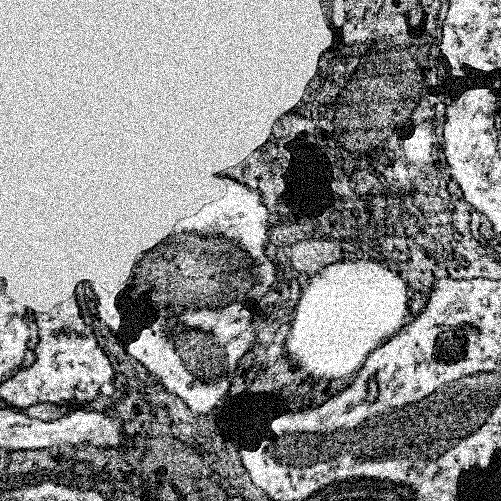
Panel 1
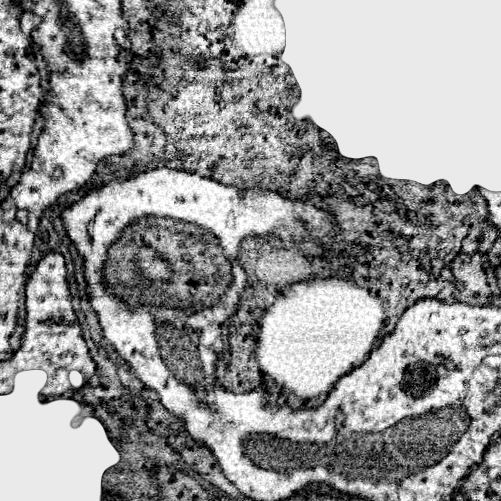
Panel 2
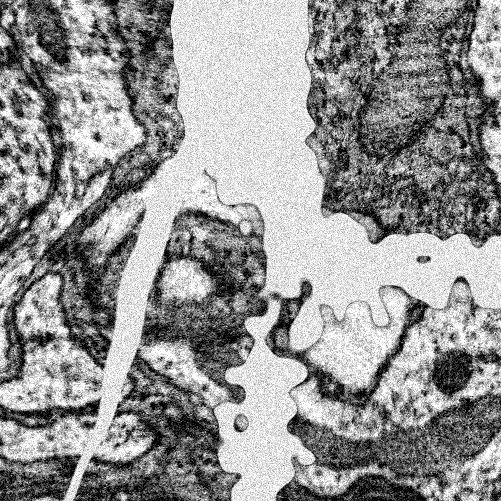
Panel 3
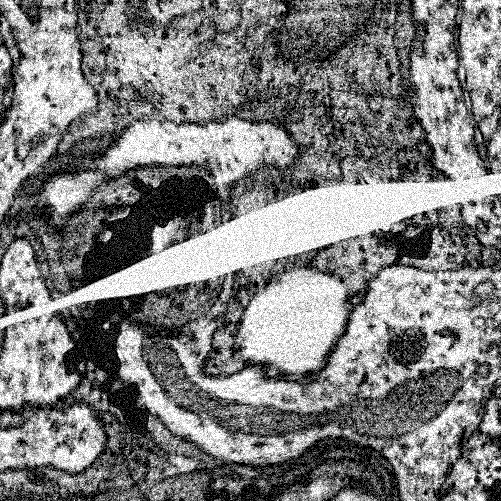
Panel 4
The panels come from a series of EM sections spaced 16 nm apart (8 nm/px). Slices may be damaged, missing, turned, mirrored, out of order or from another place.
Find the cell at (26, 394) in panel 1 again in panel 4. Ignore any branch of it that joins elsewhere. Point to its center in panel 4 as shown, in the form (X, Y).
(39, 358)

